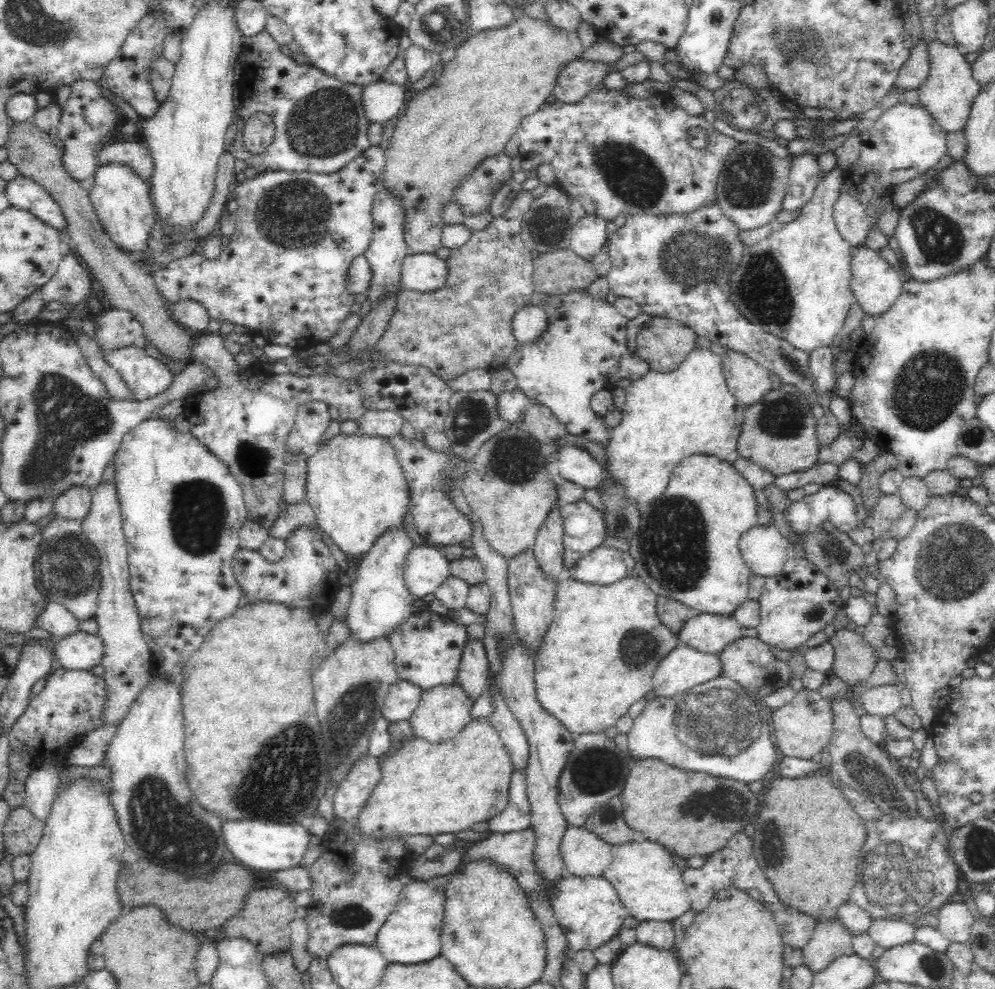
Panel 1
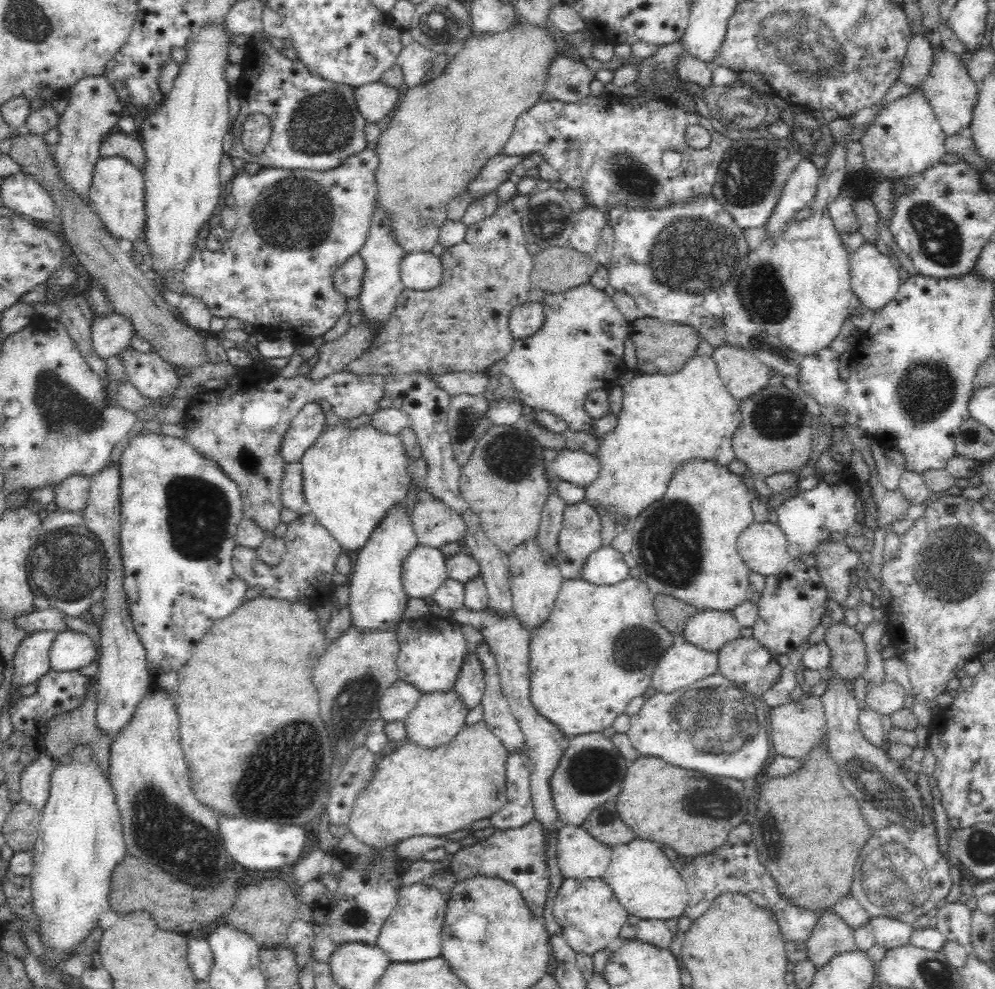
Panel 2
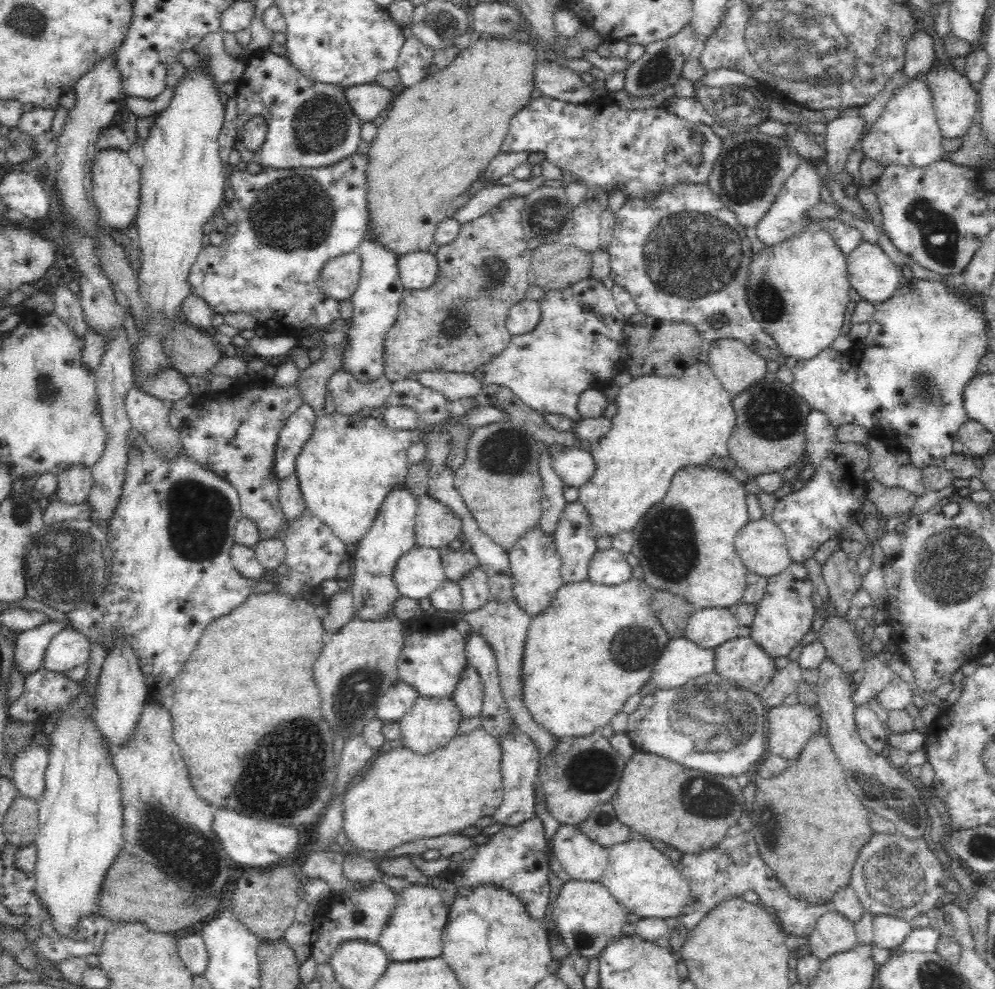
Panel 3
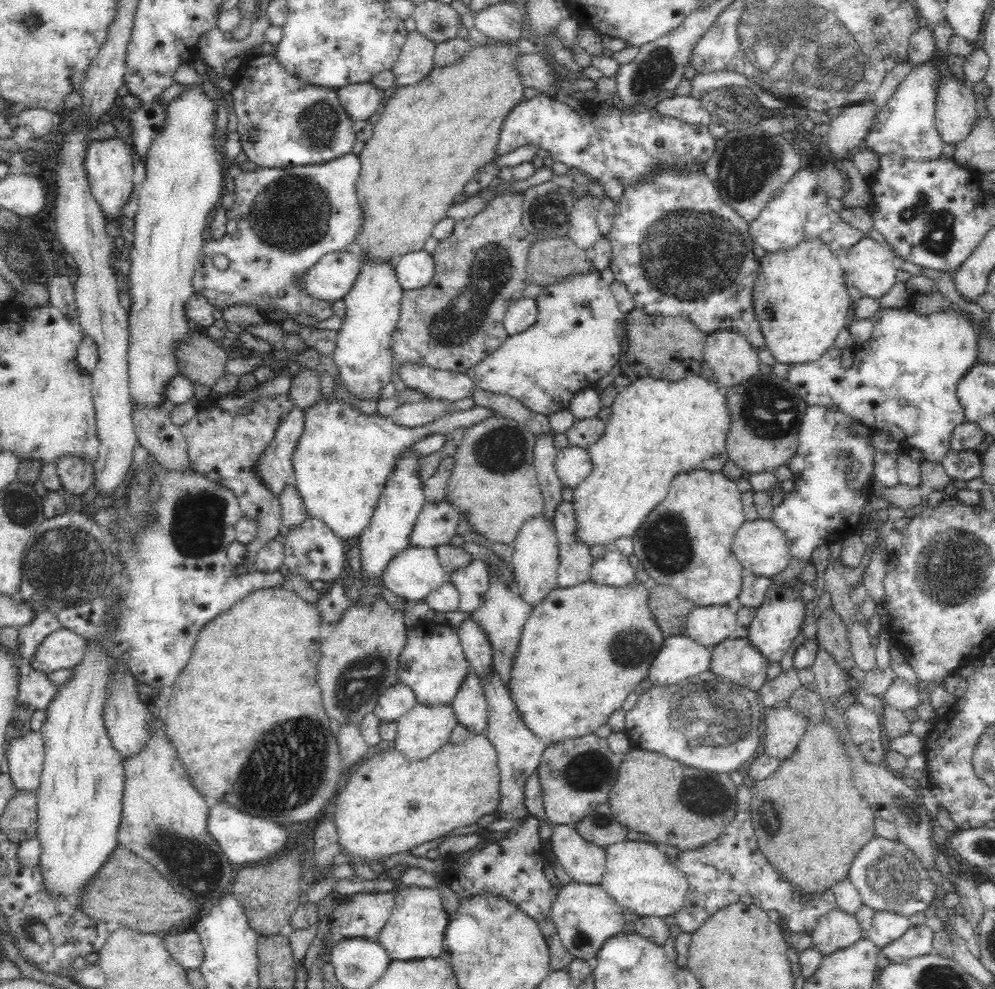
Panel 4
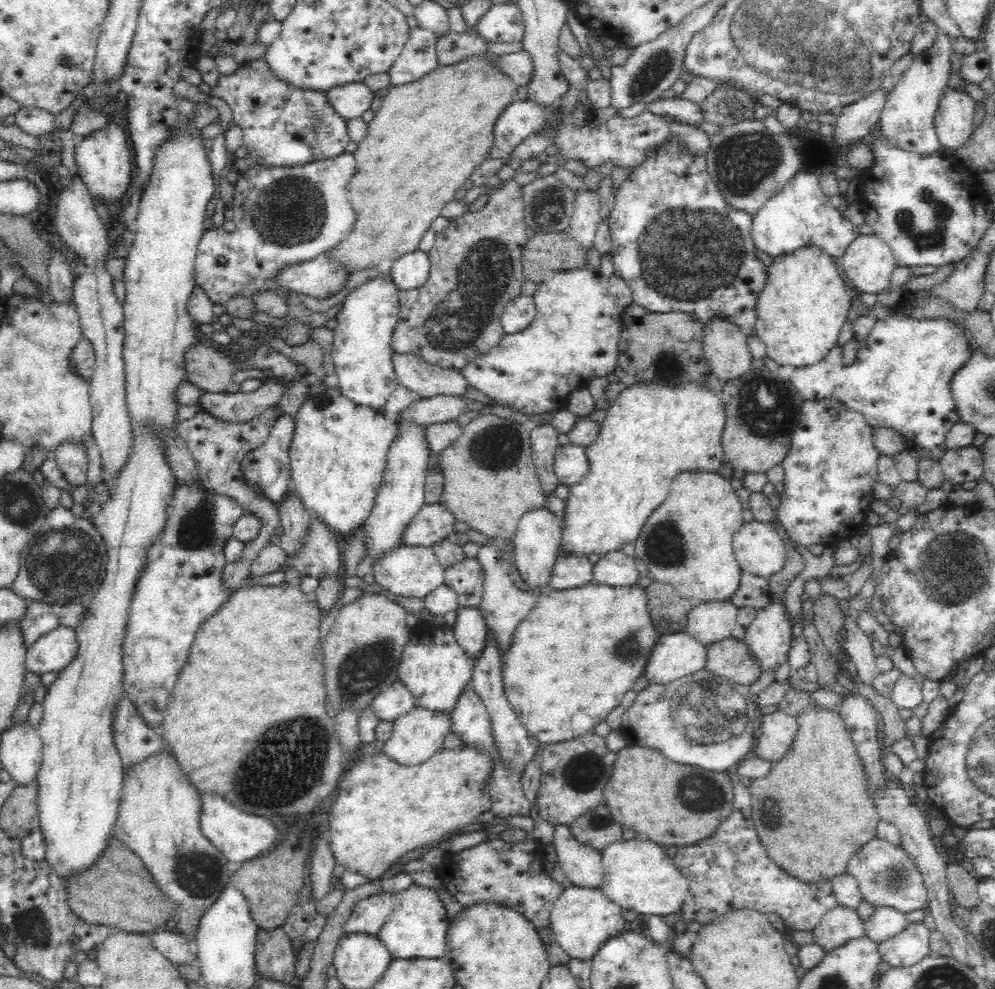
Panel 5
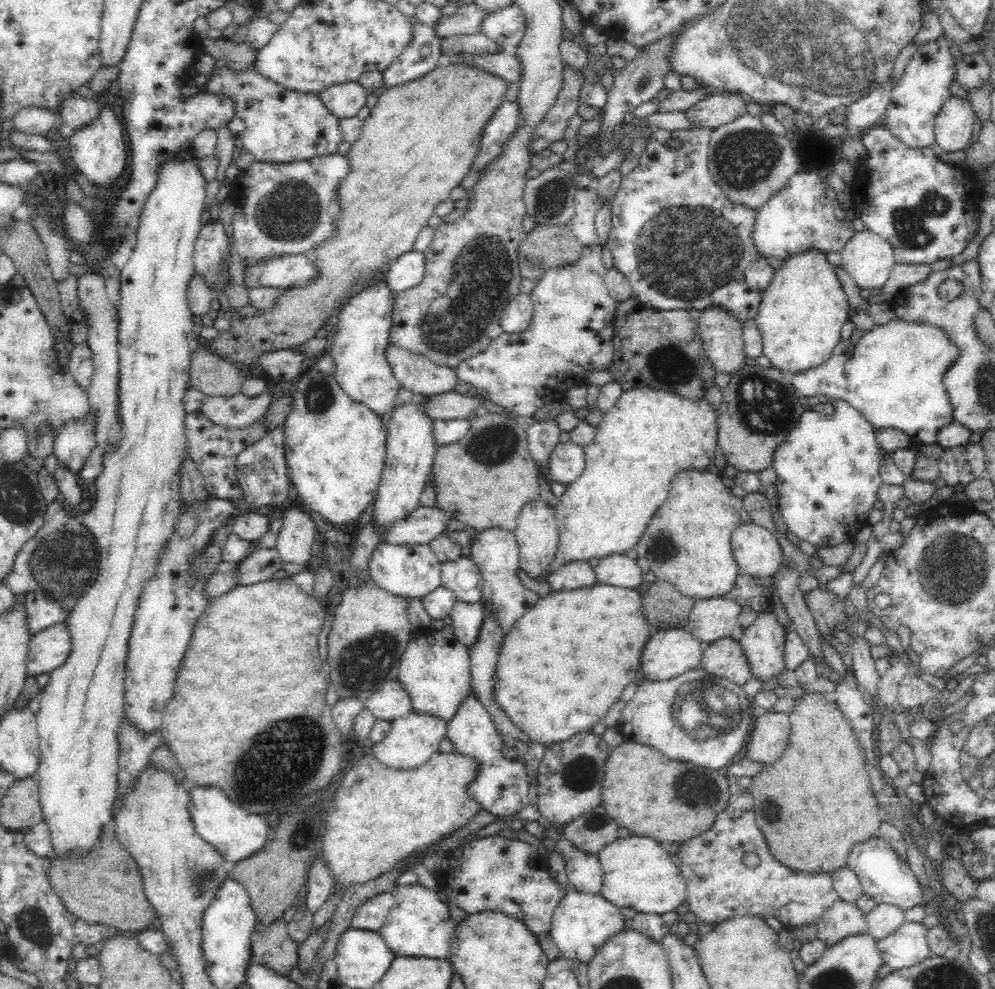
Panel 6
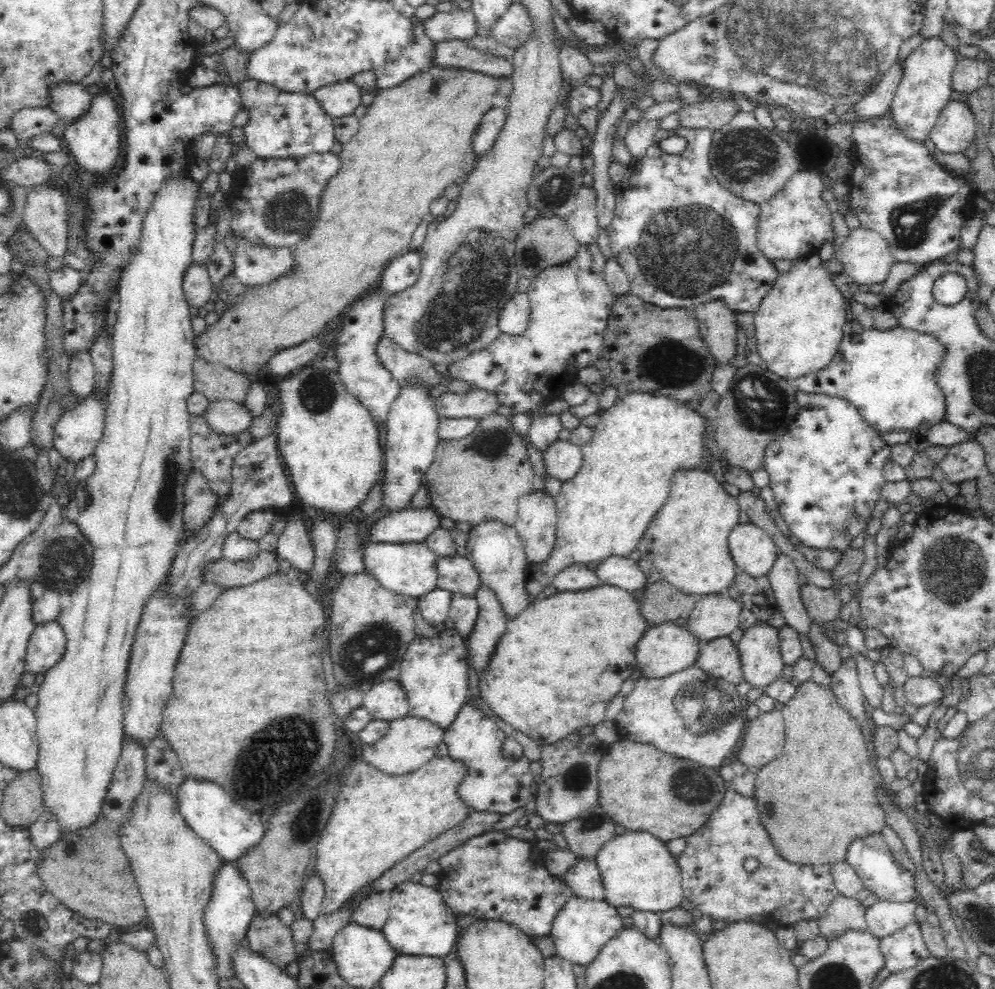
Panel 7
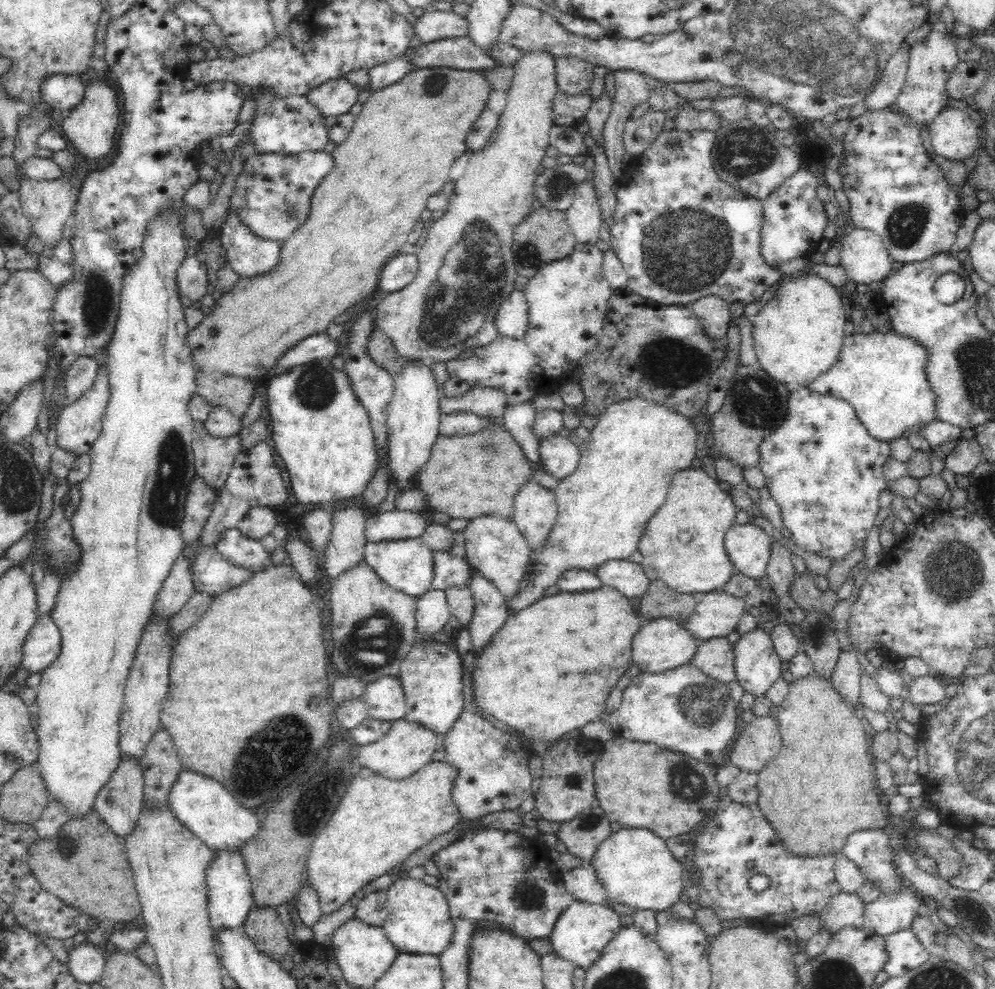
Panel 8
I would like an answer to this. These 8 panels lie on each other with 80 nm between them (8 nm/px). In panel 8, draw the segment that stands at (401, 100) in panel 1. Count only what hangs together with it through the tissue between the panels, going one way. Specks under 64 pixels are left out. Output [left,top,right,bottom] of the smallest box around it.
[304,77,359,117]

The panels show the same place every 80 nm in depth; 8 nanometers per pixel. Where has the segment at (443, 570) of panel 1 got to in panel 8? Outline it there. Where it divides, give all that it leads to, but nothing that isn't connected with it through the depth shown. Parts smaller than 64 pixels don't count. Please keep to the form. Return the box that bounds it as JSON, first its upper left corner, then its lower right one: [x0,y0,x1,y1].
[363,537,434,597]

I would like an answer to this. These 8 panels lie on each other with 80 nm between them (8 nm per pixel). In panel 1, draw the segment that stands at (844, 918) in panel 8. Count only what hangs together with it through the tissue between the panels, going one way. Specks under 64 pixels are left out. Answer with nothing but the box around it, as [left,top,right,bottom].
[802,918,854,973]

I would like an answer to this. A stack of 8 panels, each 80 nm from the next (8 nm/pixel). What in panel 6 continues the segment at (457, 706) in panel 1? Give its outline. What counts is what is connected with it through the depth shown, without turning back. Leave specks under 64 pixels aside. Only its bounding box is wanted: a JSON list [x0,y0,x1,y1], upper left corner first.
[370,711,447,770]

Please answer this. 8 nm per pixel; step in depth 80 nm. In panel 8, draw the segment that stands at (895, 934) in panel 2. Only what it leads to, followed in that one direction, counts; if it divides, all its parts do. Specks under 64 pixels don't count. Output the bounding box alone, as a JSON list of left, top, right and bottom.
[863,888,923,938]

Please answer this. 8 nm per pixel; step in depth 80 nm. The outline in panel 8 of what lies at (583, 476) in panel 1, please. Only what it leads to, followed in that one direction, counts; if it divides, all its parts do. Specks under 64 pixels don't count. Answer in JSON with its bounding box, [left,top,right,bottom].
[538,433,579,480]

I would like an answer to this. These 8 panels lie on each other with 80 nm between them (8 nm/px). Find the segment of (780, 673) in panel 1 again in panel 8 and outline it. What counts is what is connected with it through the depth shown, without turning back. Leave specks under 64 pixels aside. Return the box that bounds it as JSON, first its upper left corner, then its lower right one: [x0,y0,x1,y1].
[689,637,735,682]

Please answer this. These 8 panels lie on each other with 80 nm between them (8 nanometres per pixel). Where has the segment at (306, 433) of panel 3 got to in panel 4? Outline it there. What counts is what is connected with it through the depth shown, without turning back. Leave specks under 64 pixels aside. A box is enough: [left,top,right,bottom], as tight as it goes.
[253,408,303,497]

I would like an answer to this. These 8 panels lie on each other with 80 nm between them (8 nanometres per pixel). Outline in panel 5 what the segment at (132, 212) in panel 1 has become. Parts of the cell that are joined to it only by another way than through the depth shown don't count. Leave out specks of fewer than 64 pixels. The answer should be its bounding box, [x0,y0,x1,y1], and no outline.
[74,119,133,202]

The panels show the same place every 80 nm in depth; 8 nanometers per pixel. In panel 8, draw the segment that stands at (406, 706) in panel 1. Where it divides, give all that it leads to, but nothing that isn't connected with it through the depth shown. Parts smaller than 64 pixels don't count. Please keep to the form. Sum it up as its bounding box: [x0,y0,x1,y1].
[361,676,406,721]

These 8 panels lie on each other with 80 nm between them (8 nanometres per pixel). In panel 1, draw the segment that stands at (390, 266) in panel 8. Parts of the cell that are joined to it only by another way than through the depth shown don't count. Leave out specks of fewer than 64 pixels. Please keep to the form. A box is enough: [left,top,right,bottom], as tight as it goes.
[401,253,448,292]

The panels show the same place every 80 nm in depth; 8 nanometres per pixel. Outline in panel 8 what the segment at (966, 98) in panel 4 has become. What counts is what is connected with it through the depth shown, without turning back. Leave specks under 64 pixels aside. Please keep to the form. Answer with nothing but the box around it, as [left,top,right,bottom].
[929,109,979,162]

